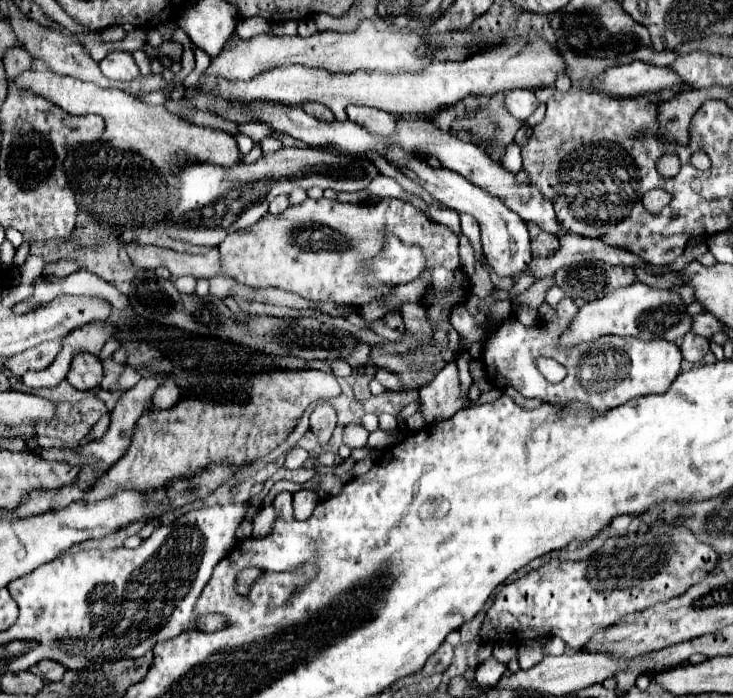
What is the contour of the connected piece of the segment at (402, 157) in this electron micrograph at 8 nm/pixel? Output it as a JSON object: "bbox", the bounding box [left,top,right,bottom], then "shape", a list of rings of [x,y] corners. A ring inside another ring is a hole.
{"bbox":[384,147,530,277],"shape":[[[392,147],[390,151],[384,153],[384,157],[388,159],[388,163],[396,165],[404,175],[408,175],[410,179],[418,181],[432,197],[436,197],[448,209],[454,209],[458,213],[470,213],[480,223],[484,255],[486,255],[490,267],[498,275],[512,277],[514,273],[522,271],[526,267],[526,263],[530,263],[530,237],[528,237],[526,223],[516,213],[512,213],[512,209],[508,209],[498,197],[490,195],[488,191],[472,185],[470,181],[466,181],[458,173],[452,173],[452,171],[448,171],[444,167],[432,169],[426,163],[424,157],[412,157],[412,155],[404,153],[402,149],[394,149]]]}

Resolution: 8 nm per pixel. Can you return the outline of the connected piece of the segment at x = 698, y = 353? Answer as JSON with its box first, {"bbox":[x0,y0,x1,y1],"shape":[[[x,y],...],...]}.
{"bbox":[680,333,710,363],"shape":[[[688,333],[680,345],[684,359],[690,363],[700,363],[702,357],[708,353],[708,349],[710,349],[710,341],[696,333]]]}

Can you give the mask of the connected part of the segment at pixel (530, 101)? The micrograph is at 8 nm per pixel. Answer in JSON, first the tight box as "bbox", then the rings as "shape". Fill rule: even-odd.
{"bbox":[506,89,538,121],"shape":[[[514,89],[506,93],[506,109],[510,115],[514,115],[516,119],[524,121],[526,117],[530,117],[536,107],[538,107],[538,99],[534,97],[534,91],[528,89]]]}

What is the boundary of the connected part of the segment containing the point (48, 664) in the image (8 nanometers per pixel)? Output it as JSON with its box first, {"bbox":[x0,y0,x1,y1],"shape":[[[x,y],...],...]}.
{"bbox":[38,661,66,681],"shape":[[[40,661],[38,669],[42,671],[42,675],[48,681],[60,681],[60,677],[64,677],[64,673],[66,673],[66,667],[56,663],[56,661]]]}

